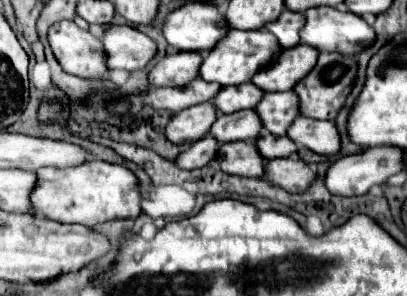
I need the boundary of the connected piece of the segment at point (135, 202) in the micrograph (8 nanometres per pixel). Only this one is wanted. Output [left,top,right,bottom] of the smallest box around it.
[30,160,142,228]

